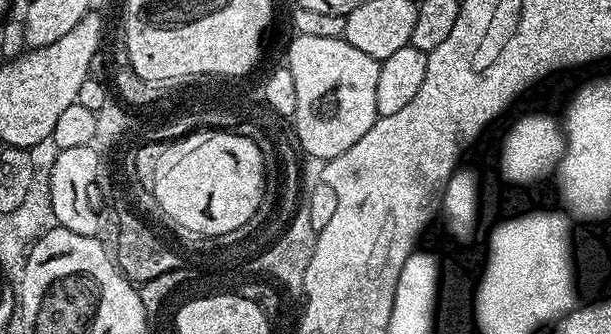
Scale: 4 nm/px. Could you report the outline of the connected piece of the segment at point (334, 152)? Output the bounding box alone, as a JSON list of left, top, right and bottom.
[285,35,380,160]

